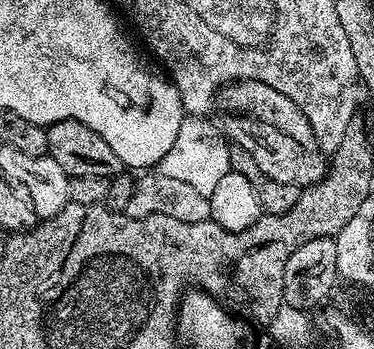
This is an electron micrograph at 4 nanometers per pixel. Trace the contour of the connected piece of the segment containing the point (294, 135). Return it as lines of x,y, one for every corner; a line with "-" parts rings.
238,79
220,88
219,103
220,99
225,110
224,134
255,157
255,165
259,165
264,175
302,189
324,177
326,152
315,141
303,109
299,109
291,97
283,97
279,89
271,89
271,85
258,79

